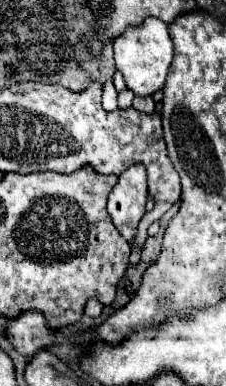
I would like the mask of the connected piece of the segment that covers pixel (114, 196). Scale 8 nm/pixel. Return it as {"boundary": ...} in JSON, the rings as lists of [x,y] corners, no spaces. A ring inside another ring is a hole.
{"boundary":[[[133,164],[121,176],[115,188],[109,194],[107,212],[115,224],[115,228],[131,240],[139,220],[145,214],[147,200],[147,176],[143,164]]]}

